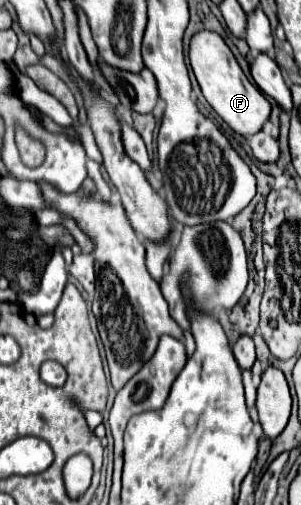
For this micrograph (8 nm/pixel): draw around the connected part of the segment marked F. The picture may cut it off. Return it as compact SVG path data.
M199 30L189 42L189 60L205 100L223 118L223 122L227 122L235 132L245 138L253 132L259 132L263 122L271 114L271 104L267 102L265 94L243 74L225 40L217 32Z

